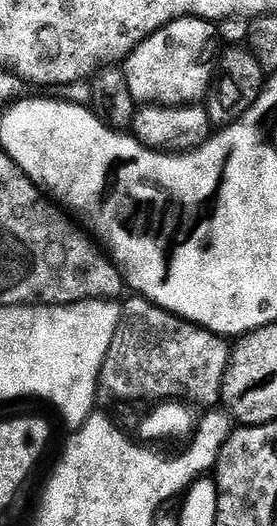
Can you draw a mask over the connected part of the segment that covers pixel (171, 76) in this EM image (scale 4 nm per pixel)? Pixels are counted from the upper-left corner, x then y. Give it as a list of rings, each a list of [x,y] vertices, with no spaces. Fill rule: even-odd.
[[[185,16],[139,44],[124,61],[128,90],[134,101],[142,106],[163,108],[201,105],[216,76],[216,61],[220,56],[218,32],[214,28],[217,27],[209,20]]]

